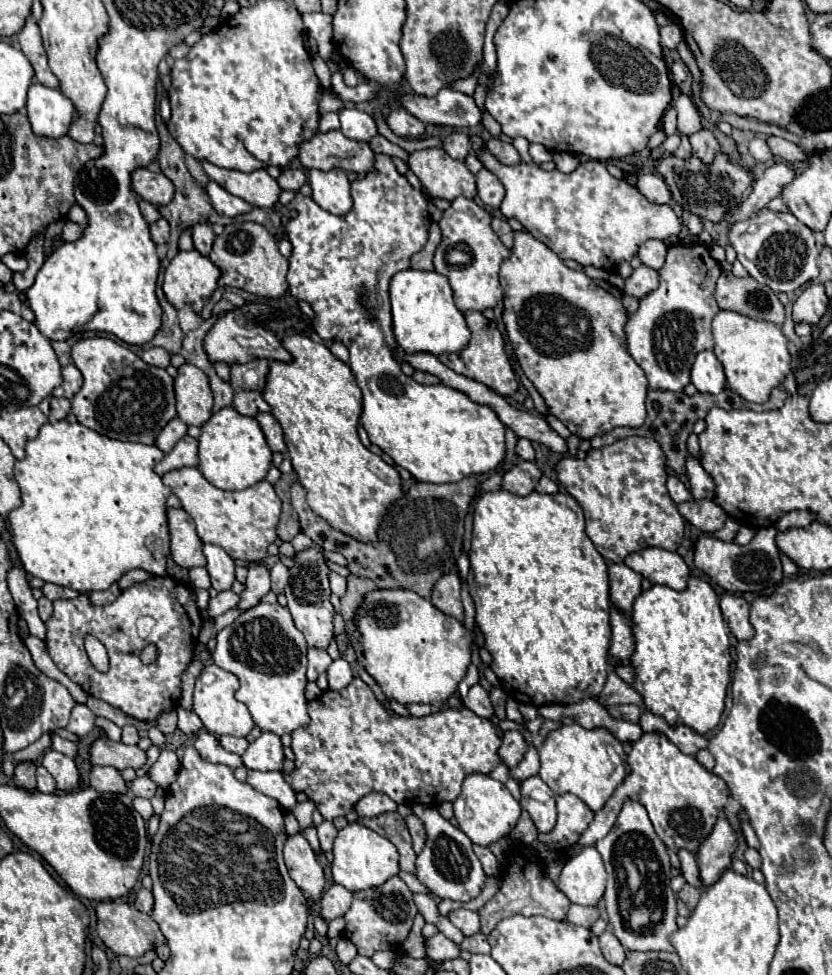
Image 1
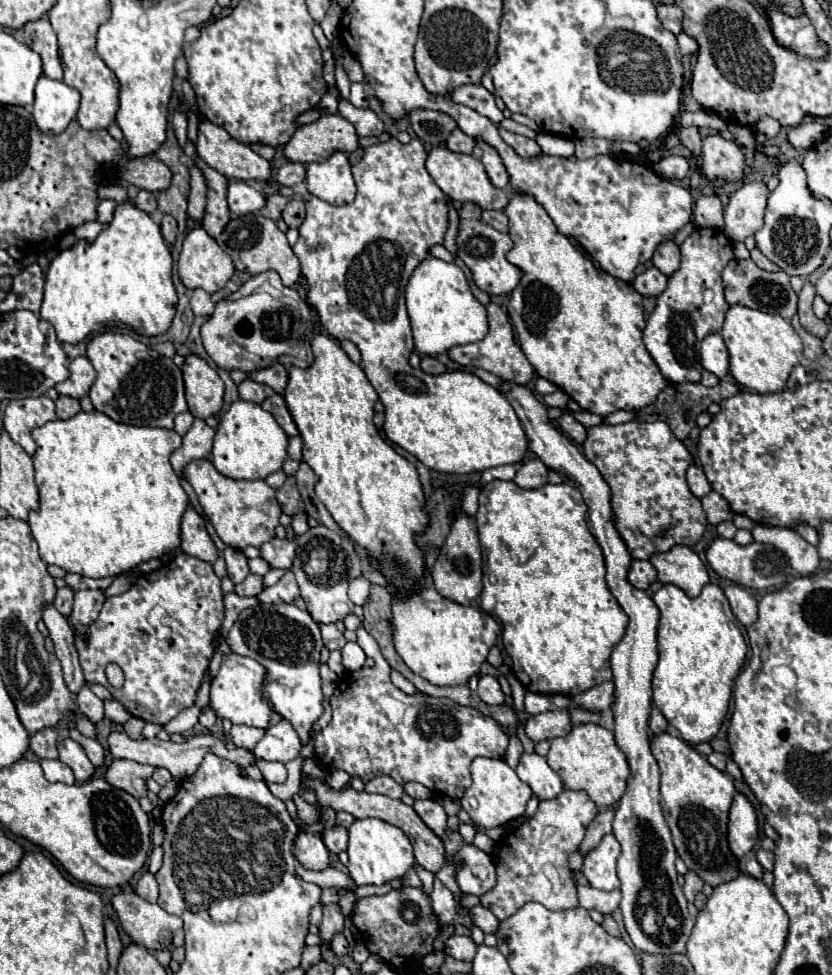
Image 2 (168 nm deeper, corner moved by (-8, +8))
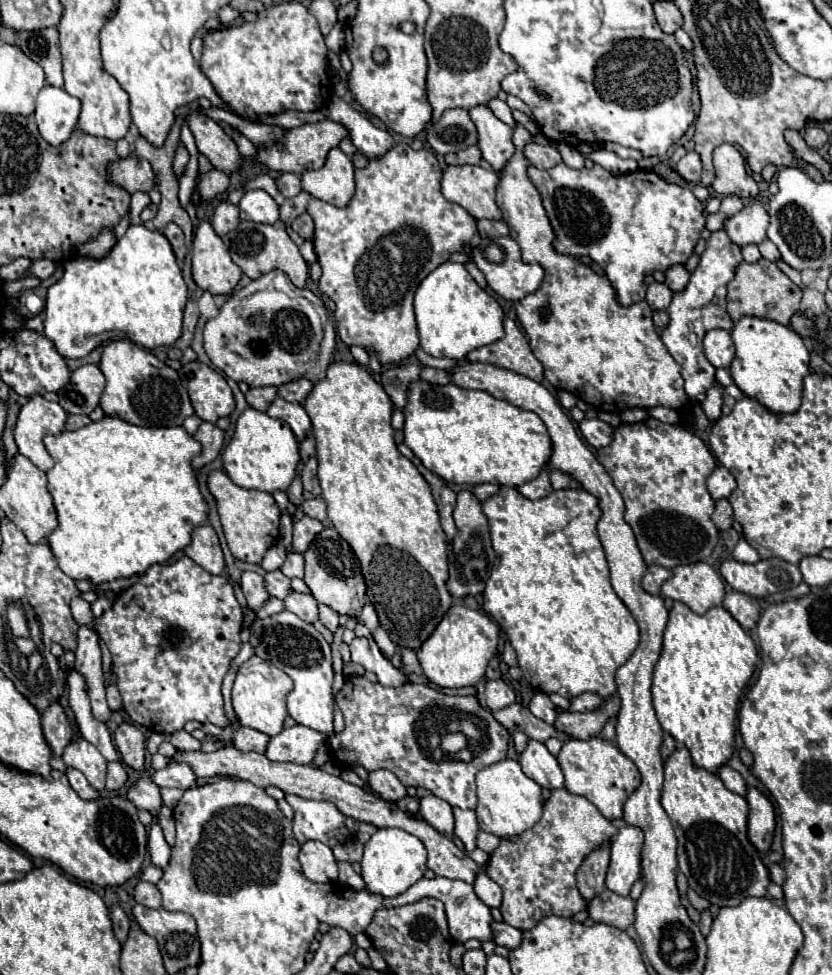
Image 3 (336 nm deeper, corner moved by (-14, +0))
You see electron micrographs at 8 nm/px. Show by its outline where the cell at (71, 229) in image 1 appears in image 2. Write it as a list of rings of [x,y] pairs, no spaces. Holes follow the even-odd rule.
[[[103,199],[103,201],[99,203],[99,207],[97,207],[97,213],[99,213],[97,221],[101,221],[101,223],[109,223],[109,221],[113,219],[113,211],[115,211],[115,207],[117,207],[117,203],[115,203],[113,199]]]

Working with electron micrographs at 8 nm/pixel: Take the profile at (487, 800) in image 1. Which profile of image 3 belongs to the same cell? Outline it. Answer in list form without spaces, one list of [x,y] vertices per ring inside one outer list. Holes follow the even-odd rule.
[[[503,759],[499,763],[493,763],[481,769],[476,775],[476,785],[477,797],[479,797],[477,807],[480,807],[483,812],[488,812],[488,817],[478,816],[479,827],[485,829],[487,833],[507,839],[511,835],[519,835],[531,829],[531,825],[539,821],[541,809],[543,809],[541,787],[529,777],[525,777],[525,773],[521,771],[521,765],[515,759]]]

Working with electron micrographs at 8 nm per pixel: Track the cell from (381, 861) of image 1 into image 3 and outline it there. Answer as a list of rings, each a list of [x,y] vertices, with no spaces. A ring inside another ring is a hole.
[[[377,829],[365,843],[361,859],[361,877],[371,893],[379,893],[383,897],[397,897],[423,877],[423,871],[427,869],[425,863],[427,851],[417,837],[403,829]]]

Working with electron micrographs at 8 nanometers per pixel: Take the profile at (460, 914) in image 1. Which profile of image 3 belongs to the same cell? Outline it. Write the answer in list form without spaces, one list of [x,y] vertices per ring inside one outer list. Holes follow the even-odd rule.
[[[493,921],[491,929],[493,929],[493,941],[497,945],[503,945],[507,949],[519,947],[519,943],[521,943],[521,931],[519,929],[515,929],[515,927],[511,927],[511,925],[503,923],[503,921],[501,923]]]

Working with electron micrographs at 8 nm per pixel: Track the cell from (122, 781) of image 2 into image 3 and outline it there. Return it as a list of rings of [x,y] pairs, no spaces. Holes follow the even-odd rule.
[[[141,777],[135,785],[129,787],[127,791],[127,799],[137,807],[137,809],[147,809],[153,817],[159,813],[161,809],[161,791],[159,787],[153,783],[151,777]]]

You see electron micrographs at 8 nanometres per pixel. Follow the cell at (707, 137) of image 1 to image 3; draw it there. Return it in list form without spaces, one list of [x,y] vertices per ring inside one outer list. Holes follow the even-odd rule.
[[[729,143],[719,145],[713,151],[715,181],[711,187],[721,195],[739,195],[741,199],[753,199],[759,195],[755,179],[747,173],[743,155]]]

